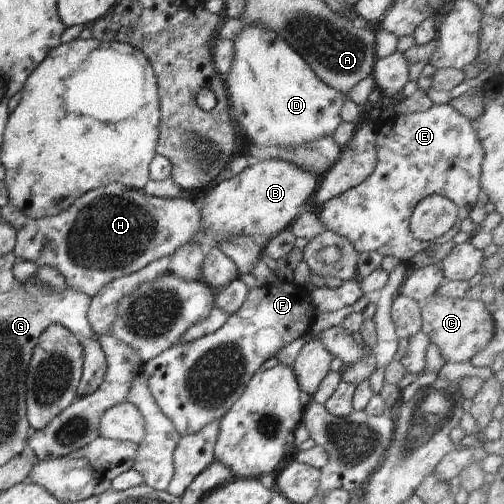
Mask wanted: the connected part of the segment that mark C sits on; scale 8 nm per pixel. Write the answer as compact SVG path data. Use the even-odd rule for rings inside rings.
M436 295L421 304L423 324L421 330L432 344L436 344L445 362L468 362L487 347L496 326L486 304L479 298L444 298Z

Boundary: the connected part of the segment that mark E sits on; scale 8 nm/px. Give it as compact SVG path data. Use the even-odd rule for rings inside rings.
M450 103L432 105L427 111L407 115L395 115L391 121L386 121L375 131L377 138L377 161L372 174L346 192L331 198L321 204L322 211L319 219L326 231L332 231L347 238L359 252L379 252L382 256L396 256L405 264L409 264L412 257L419 252L429 249L432 245L439 245L448 241L460 231L462 220L469 216L470 209L476 203L476 196L480 194L481 162L484 160L484 149L475 133L473 122L456 112ZM440 194L449 198L459 210L458 219L452 228L433 241L419 241L409 229L413 208L426 196Z

